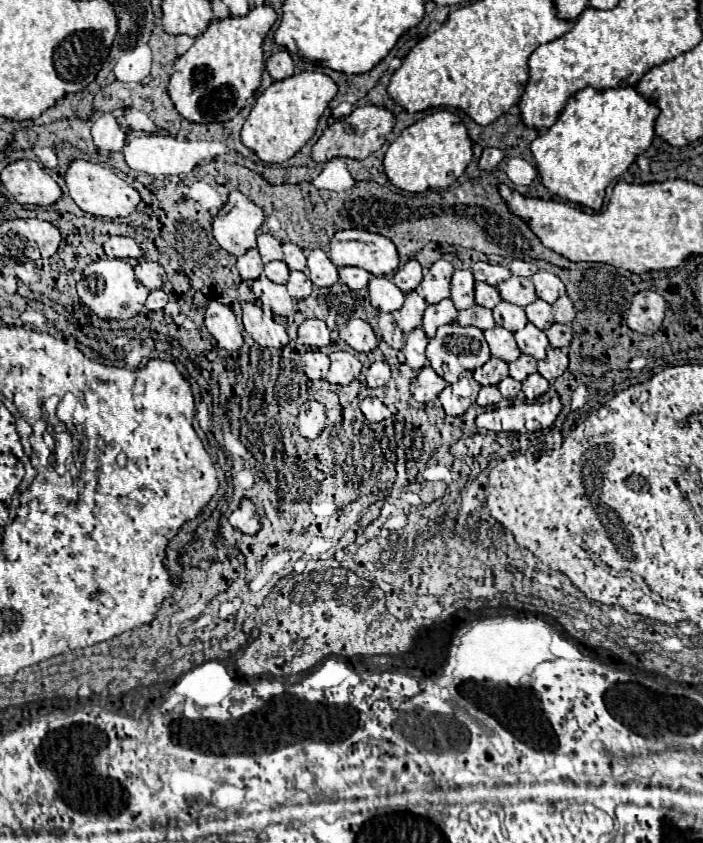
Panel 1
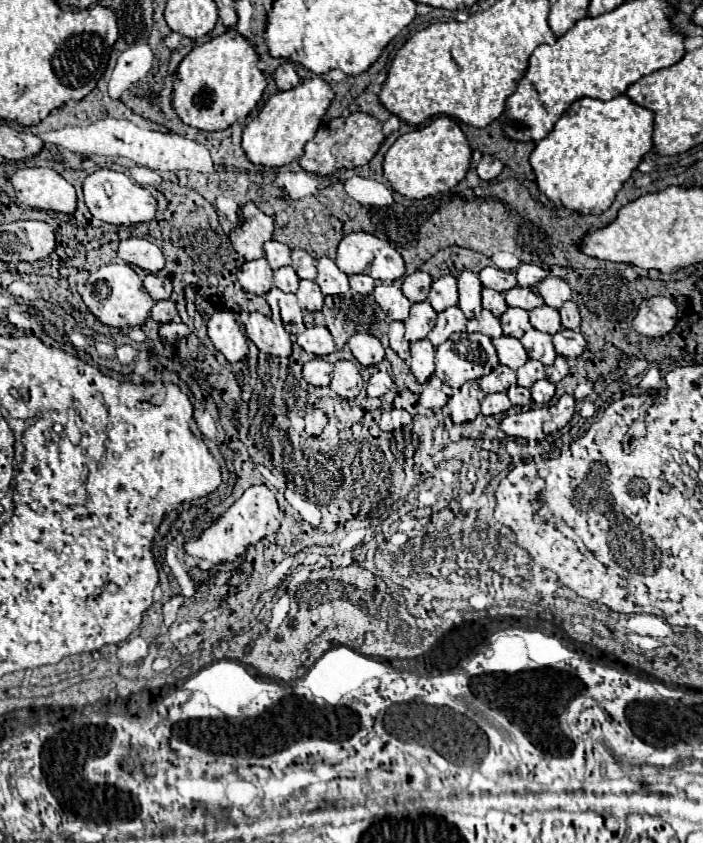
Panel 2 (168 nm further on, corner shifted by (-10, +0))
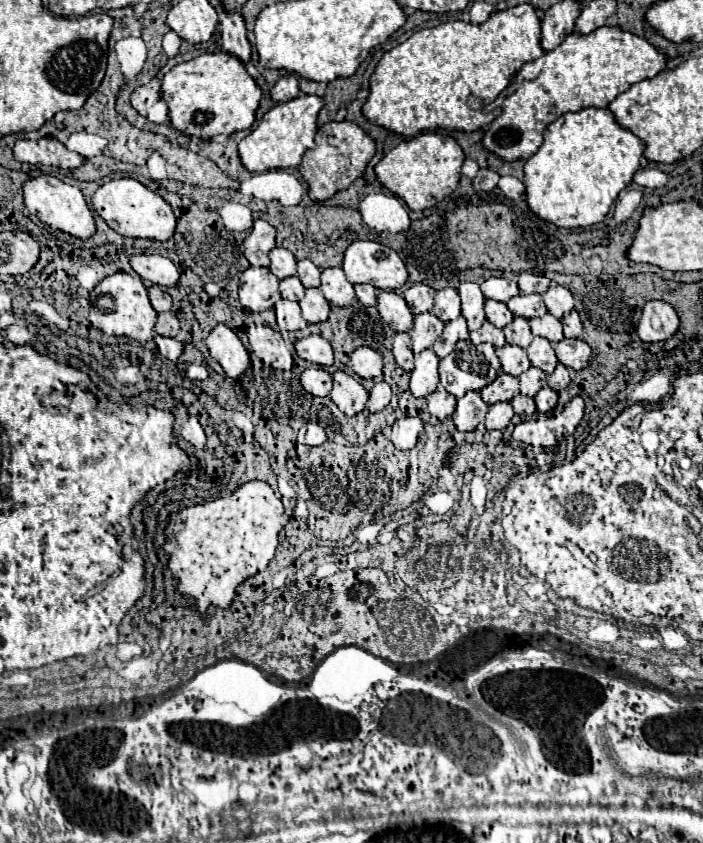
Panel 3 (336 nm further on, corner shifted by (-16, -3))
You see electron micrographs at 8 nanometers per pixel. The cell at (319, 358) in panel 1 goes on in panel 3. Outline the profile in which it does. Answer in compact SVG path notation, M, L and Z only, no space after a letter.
M308 368L300 374L300 384L314 396L328 396L332 390L332 374L324 368Z

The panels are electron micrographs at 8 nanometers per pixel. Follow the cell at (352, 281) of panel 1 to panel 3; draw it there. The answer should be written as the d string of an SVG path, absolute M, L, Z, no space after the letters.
M356 284L354 290L356 290L356 298L358 298L364 306L374 306L374 304L376 304L378 290L376 290L372 284Z

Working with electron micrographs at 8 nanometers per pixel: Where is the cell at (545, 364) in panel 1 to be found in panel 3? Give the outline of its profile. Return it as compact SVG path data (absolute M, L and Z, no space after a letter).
M558 364L558 366L556 366L556 370L548 376L548 386L550 386L552 390L560 392L560 390L564 390L568 384L570 384L568 368L566 368L564 364Z

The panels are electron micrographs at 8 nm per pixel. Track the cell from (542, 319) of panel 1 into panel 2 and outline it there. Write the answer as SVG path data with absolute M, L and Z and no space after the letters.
M544 305L544 307L538 307L534 311L530 311L530 325L542 333L548 333L548 335L554 335L562 329L560 325L560 315L556 309Z

